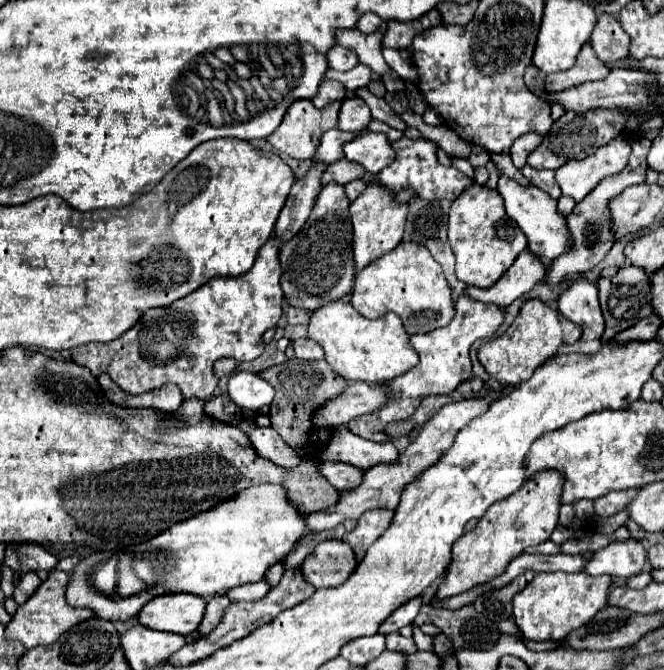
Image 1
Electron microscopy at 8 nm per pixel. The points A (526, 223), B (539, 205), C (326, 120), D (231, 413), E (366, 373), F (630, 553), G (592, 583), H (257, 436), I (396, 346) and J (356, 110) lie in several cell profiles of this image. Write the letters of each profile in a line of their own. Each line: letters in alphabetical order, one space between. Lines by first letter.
A B
C
D
E I
F
G
H
J

